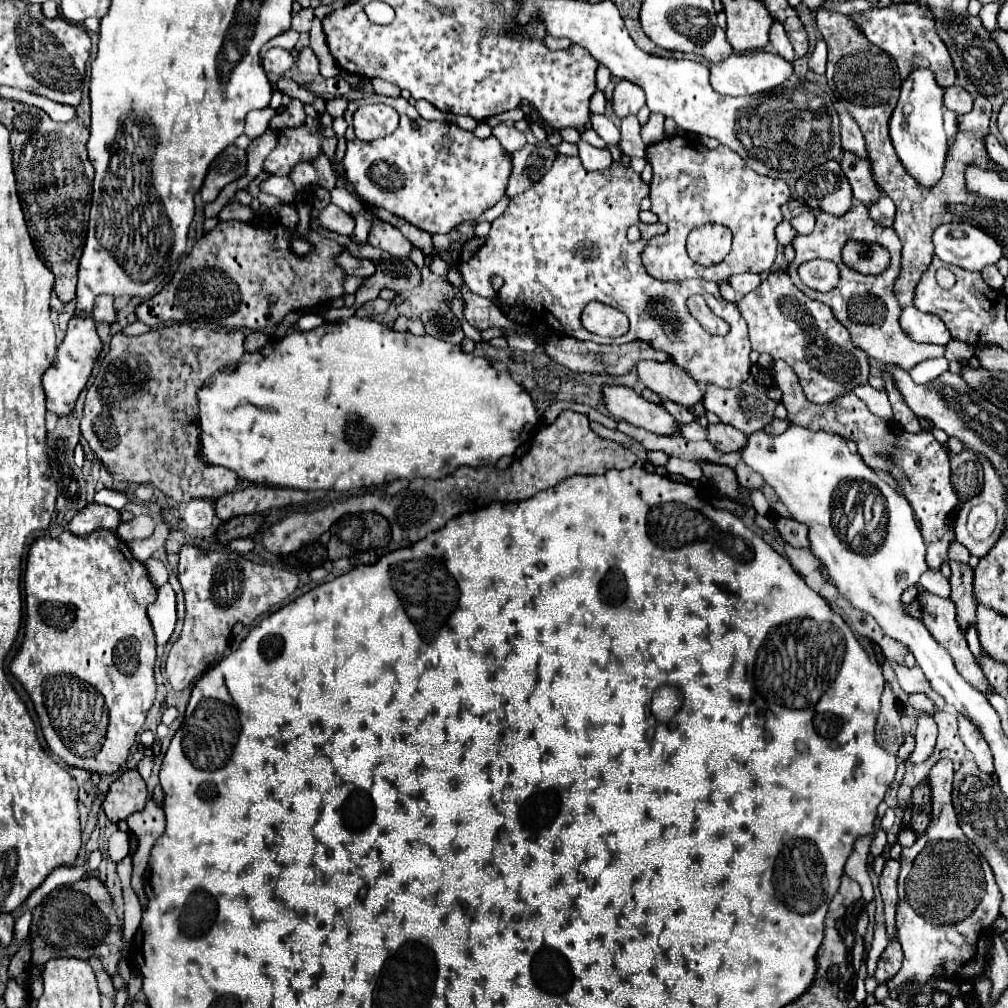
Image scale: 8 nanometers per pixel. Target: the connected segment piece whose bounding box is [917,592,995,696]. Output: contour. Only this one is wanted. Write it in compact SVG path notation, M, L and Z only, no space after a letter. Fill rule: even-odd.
M919 592L917 600L923 600L923 624L927 626L927 630L931 632L931 636L933 636L933 638L935 638L935 640L949 652L949 656L953 658L953 664L955 664L957 672L959 672L959 674L961 674L961 676L963 676L975 690L983 692L985 696L987 696L987 694L993 694L995 690L991 688L989 680L985 678L981 666L977 664L973 652L971 652L969 646L967 646L967 640L965 640L965 636L963 636L963 630L961 630L959 624L957 624L955 604L953 604L951 600L943 600L943 598L939 598L939 596L931 594L931 592Z

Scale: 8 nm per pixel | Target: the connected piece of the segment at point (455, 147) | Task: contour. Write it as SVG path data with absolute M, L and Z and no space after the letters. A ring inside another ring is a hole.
M365 98L349 102L345 110L345 120L349 122L345 140L347 140L347 154L343 158L343 168L345 168L345 178L351 182L355 188L355 194L359 200L385 208L395 216L405 218L413 226L429 232L429 234L449 234L455 226L459 226L465 220L475 220L479 218L487 208L495 206L503 196L507 188L507 180L511 174L511 164L507 164L505 150L501 148L499 140L495 136L491 138L477 138L473 132L467 132L459 128L453 122L429 122L419 116L413 104L409 104L405 98L379 98L383 104L389 104L397 110L399 114L399 128L375 142L361 142L353 134L353 124L351 116L353 112L361 106L367 104ZM411 120L417 120L419 130L413 130Z

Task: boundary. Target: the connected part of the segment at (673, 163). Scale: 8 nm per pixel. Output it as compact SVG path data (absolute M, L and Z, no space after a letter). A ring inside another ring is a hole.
M671 136L659 144L651 144L647 148L647 162L653 166L651 212L659 216L659 222L669 226L665 234L647 240L641 254L643 266L653 278L703 278L721 282L733 274L765 272L771 268L777 250L775 226L783 220L781 204L789 200L789 186L783 180L773 180L747 168L745 160L727 146L709 150L697 138L689 142L683 136ZM707 222L719 222L733 230L731 252L723 262L709 268L691 264L685 250L687 234Z

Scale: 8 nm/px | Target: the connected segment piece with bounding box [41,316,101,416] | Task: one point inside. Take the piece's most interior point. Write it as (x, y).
(66, 377)

